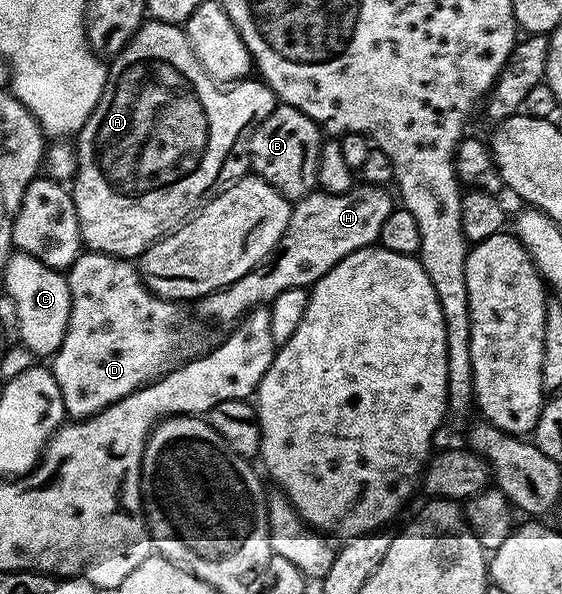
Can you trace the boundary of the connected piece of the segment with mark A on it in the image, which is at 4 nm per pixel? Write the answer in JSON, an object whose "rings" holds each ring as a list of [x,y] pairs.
{"rings":[[[155,18],[141,24],[124,51],[119,52],[108,64],[108,81],[102,90],[102,98],[98,106],[94,106],[90,118],[84,123],[74,140],[76,174],[70,181],[70,191],[78,214],[83,247],[90,252],[104,252],[108,256],[122,256],[125,260],[135,261],[151,244],[170,235],[185,220],[195,216],[220,189],[233,184],[249,171],[248,144],[252,140],[254,130],[277,107],[278,101],[272,89],[259,78],[245,78],[227,86],[221,86],[212,80],[206,74],[206,70],[198,66],[198,58],[194,58],[194,50],[190,50],[190,42],[181,25],[167,24]]]}

